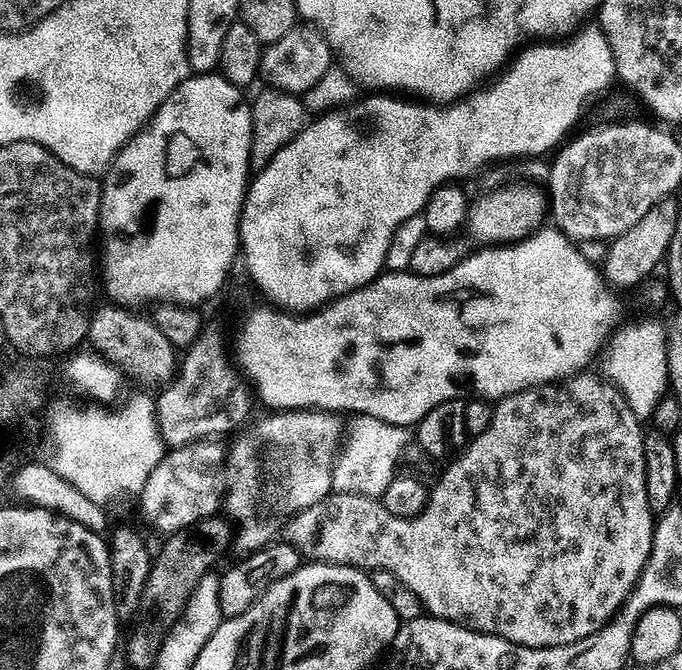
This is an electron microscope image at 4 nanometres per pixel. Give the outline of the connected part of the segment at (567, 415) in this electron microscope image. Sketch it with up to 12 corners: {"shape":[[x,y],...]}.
{"shape":[[581,374],[505,396],[404,520],[333,494],[302,557],[519,648],[596,635],[658,520]]}

